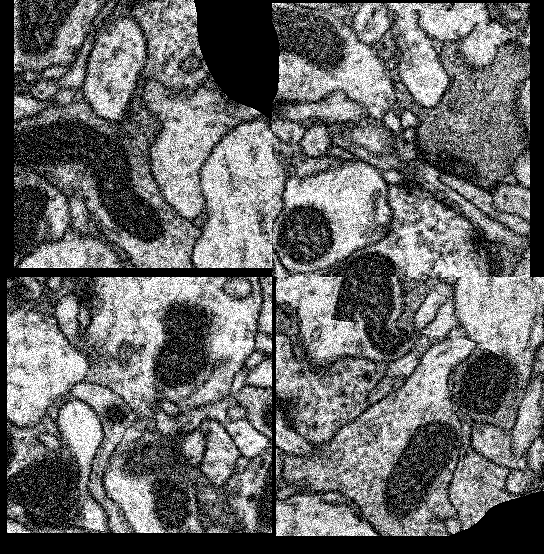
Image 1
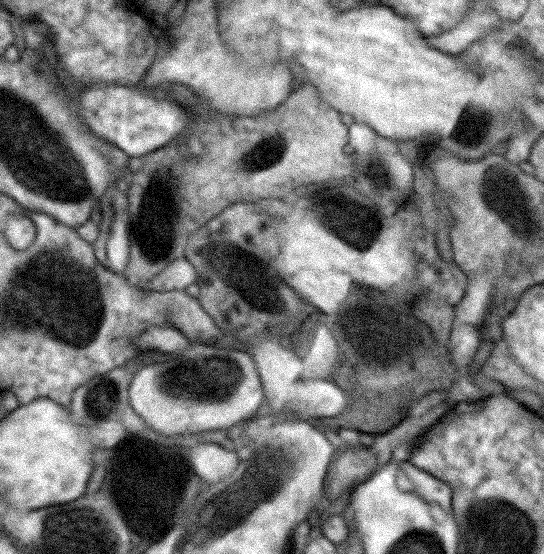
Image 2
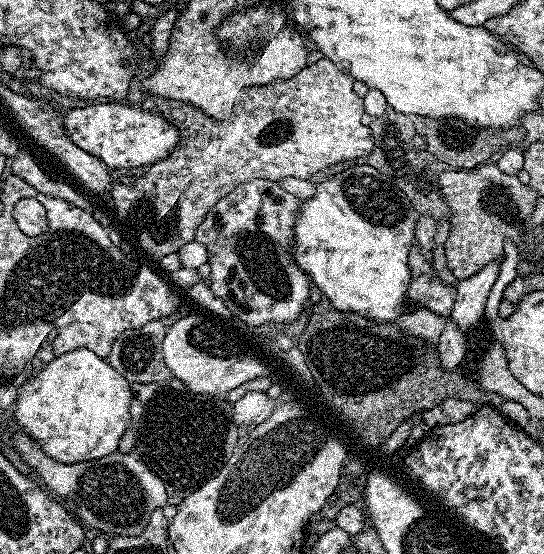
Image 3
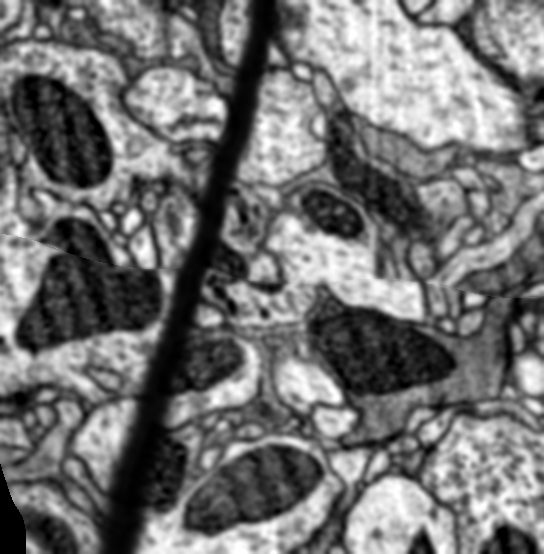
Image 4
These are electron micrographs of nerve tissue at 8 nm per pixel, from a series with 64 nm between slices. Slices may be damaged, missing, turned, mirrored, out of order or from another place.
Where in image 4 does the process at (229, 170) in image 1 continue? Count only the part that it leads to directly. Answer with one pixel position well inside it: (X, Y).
(424, 81)

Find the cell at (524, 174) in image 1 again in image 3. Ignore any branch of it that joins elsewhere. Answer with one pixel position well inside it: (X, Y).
(471, 293)

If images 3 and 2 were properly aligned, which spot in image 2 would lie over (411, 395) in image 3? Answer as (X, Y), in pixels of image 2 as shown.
(431, 374)

